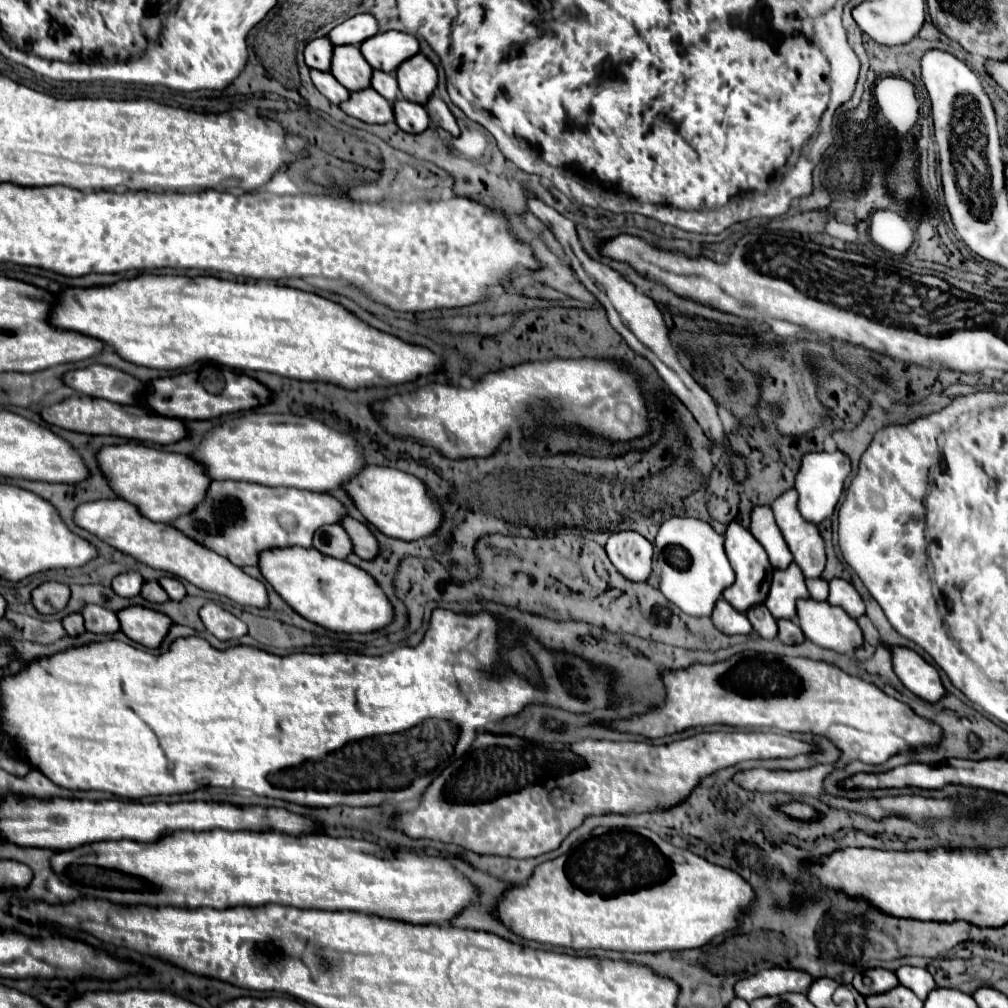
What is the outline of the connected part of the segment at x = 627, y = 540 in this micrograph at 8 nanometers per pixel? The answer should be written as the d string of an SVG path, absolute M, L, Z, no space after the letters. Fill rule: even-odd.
M620 531L610 535L606 553L614 567L632 581L646 581L652 569L652 543L640 533Z

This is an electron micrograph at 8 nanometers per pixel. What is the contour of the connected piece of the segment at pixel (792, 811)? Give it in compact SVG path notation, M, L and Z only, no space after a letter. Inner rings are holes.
M790 801L790 803L782 805L780 813L784 813L786 817L794 817L798 821L816 821L816 819L820 819L820 813L814 807L806 805L806 803L800 803L800 801Z

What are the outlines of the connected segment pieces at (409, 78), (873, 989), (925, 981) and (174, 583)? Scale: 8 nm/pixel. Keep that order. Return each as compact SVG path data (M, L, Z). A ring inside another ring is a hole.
M420 53L420 57L412 57L412 61L404 63L398 73L398 83L404 99L426 105L438 85L436 67Z
M876 967L876 969L868 969L868 971L864 971L864 973L856 973L852 985L854 985L854 989L856 989L858 993L862 993L862 995L866 997L866 995L890 991L890 989L894 989L894 987L898 985L898 981L896 981L896 977L894 977L892 971L886 971L886 969ZM864 977L868 977L872 983L866 985L866 983L862 981Z
M900 967L900 969L896 969L896 977L898 977L900 985L908 987L910 991L914 991L916 997L922 999L922 1001L936 987L932 975L922 967Z
M162 577L158 583L162 585L162 589L168 593L168 597L170 597L172 601L182 601L182 599L184 599L186 591L184 591L184 585L182 585L178 579L172 579L172 577Z

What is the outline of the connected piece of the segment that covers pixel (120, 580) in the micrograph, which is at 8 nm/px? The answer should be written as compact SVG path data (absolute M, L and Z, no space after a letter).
M122 573L112 581L112 589L120 597L136 597L144 585L140 573Z

